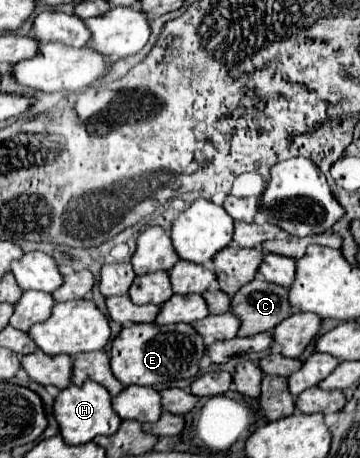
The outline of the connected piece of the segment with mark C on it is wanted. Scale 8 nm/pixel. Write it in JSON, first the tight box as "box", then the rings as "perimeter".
{"box":[231,279,293,337],"perimeter":[[[253,279],[231,297],[231,311],[241,317],[239,337],[257,335],[275,329],[293,311],[287,305],[287,287]]]}

